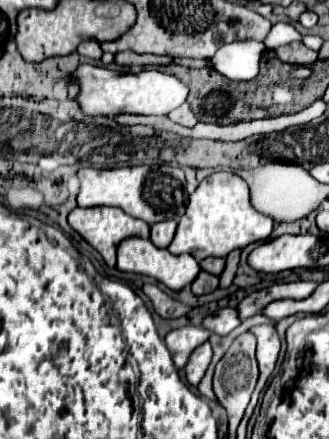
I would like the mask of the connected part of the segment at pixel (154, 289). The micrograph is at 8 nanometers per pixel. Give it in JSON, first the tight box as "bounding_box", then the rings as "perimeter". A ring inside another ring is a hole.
{"bounding_box":[141,283,191,319],"perimeter":[[[145,283],[141,289],[143,289],[143,293],[151,299],[155,313],[161,315],[161,317],[165,317],[165,319],[183,317],[183,315],[187,315],[187,313],[191,311],[191,307],[183,305],[181,301],[167,297],[167,295],[157,287],[157,285],[149,285],[149,283]]]}

